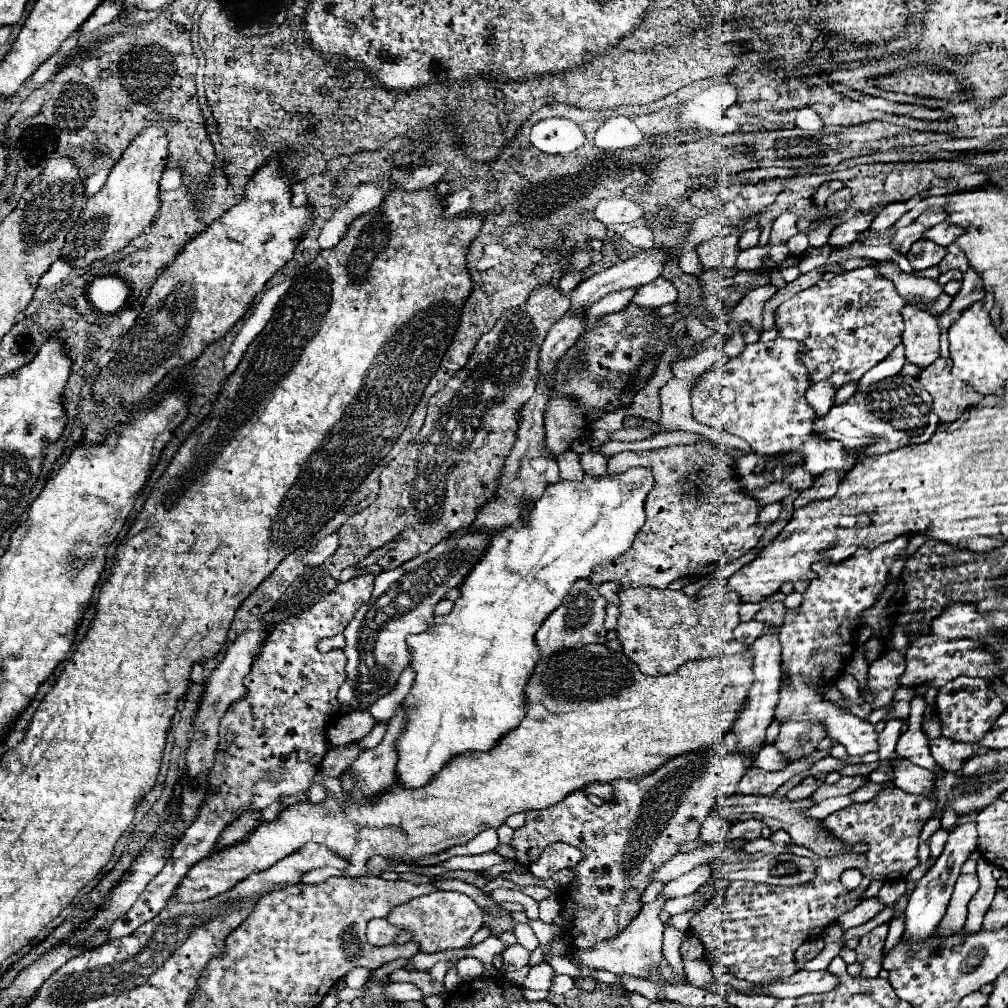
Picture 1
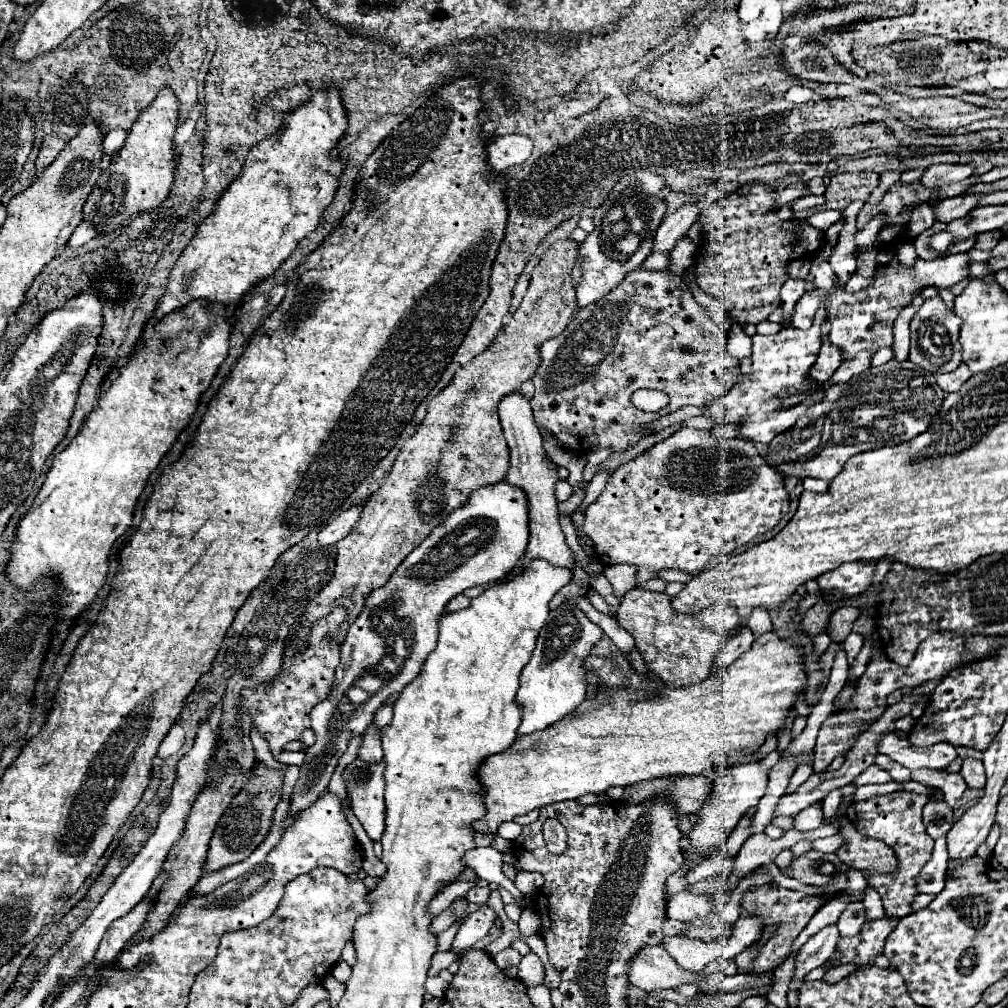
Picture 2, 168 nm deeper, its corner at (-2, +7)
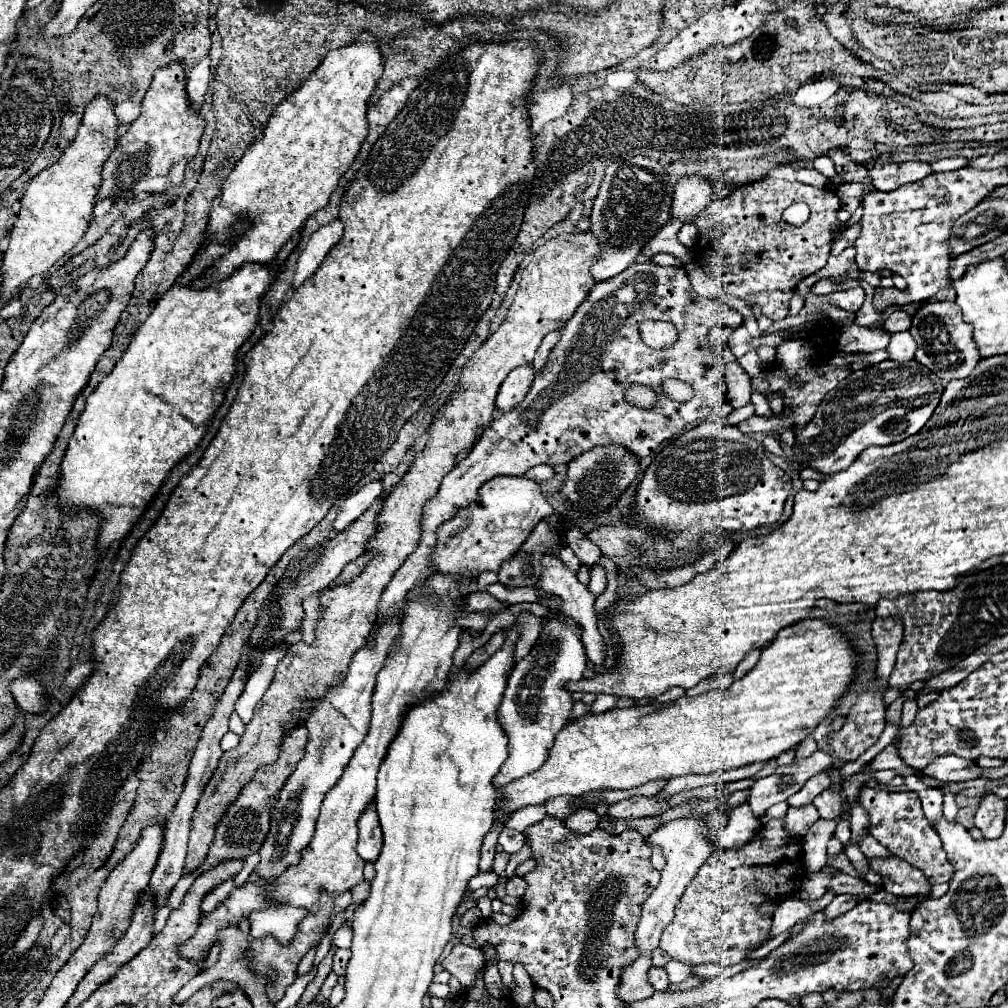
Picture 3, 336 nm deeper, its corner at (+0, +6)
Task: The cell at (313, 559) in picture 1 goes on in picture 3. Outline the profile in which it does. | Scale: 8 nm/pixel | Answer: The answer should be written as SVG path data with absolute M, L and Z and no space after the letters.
M378 479L378 481L372 481L372 483L364 485L360 491L352 493L352 495L340 505L340 509L338 509L338 517L336 517L336 521L334 521L334 531L336 531L336 533L344 531L352 521L356 521L356 519L380 497L382 491L384 491L384 487L382 487L382 481Z

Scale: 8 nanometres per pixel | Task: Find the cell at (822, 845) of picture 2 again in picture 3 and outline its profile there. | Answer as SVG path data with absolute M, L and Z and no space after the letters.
M872 835L862 841L860 849L864 851L864 855L866 855L868 859L872 859L872 857L892 857L892 853L890 853L884 845L880 845Z

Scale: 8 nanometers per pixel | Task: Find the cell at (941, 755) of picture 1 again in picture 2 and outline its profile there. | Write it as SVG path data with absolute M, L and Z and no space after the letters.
M964 758L964 760L962 760L960 776L962 776L962 778L966 780L966 784L972 786L972 788L982 788L982 786L986 784L986 774L984 774L982 760L976 760L976 758Z

